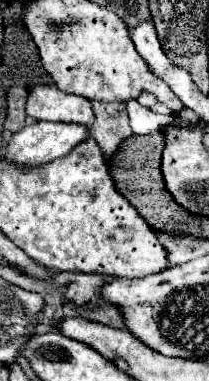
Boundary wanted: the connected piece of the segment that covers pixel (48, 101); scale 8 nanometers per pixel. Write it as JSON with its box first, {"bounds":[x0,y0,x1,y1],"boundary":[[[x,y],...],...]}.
{"bounds":[27,86,95,126],"boundary":[[[35,86],[29,90],[27,116],[51,122],[75,122],[91,126],[95,116],[87,98],[65,94],[55,86]]]}

